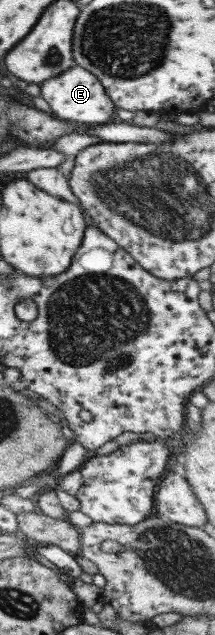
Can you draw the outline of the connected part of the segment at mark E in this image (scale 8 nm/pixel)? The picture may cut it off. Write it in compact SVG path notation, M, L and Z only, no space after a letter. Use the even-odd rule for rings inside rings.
M80 66L70 68L64 74L54 76L52 80L44 82L41 97L50 104L52 112L62 120L72 120L73 123L82 122L82 124L91 126L110 123L116 119L112 118L112 116L116 116L114 104L108 98L108 94L104 92L100 80L92 72L88 72Z

